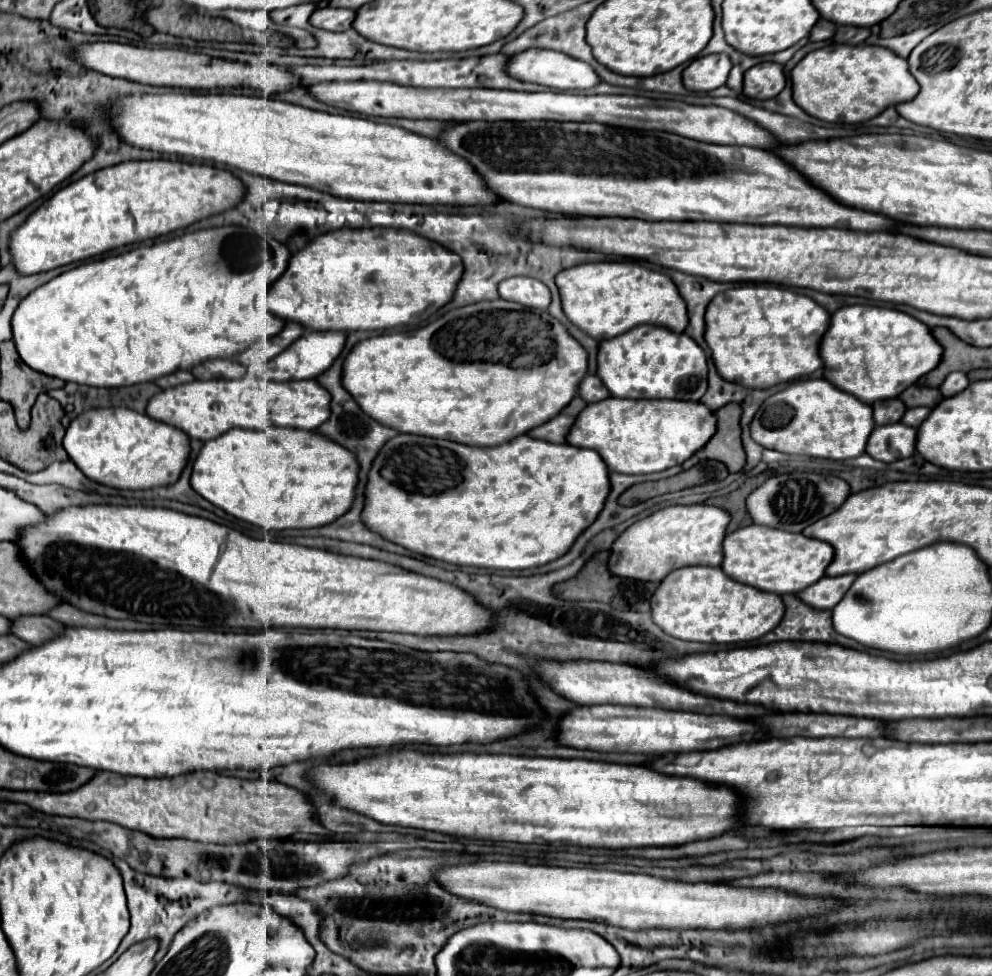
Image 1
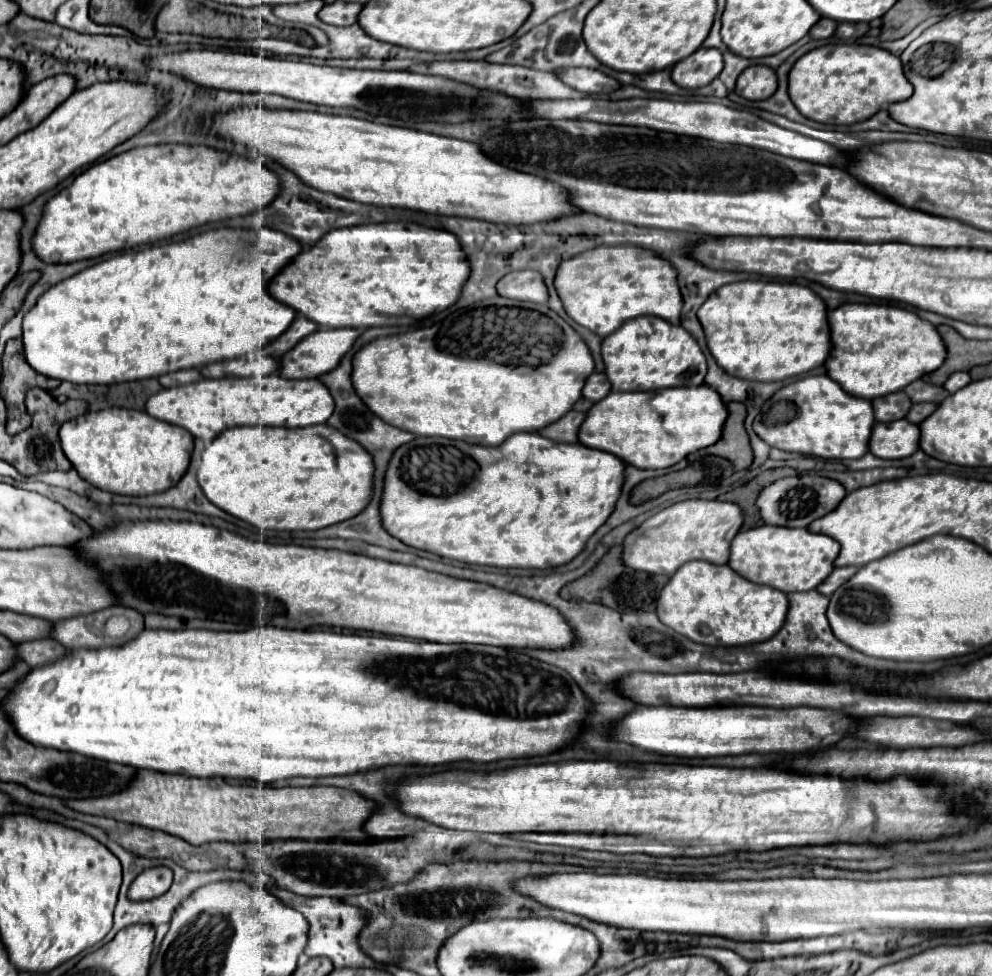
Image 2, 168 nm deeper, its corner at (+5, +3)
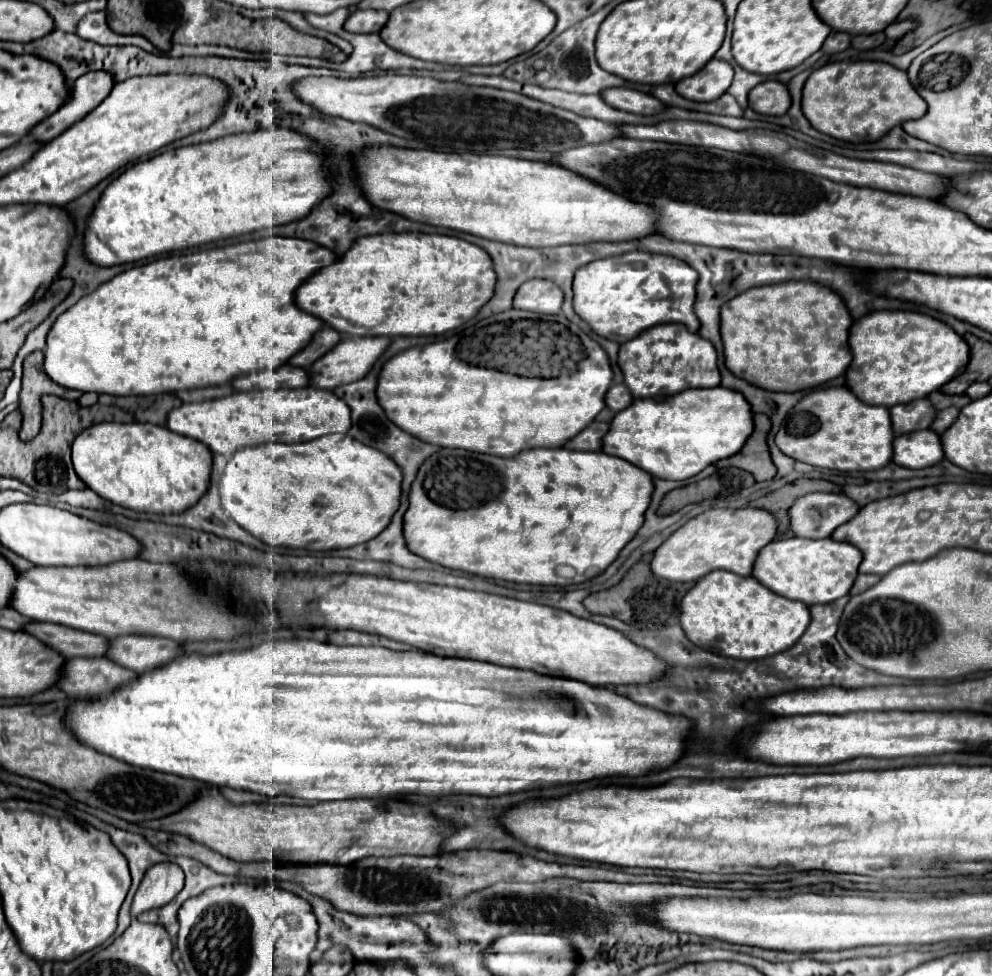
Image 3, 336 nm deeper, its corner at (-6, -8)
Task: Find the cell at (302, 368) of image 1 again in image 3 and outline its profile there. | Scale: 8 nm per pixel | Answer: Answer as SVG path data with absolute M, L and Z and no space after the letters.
M386 336L384 338L344 338L326 356L322 356L320 360L316 360L312 364L310 386L332 390L340 384L350 384L350 382L364 378L370 372L370 368L374 366L374 362L386 352L390 342L392 342L392 338L386 338Z

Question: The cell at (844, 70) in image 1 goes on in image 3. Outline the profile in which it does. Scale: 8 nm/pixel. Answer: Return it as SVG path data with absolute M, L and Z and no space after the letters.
M830 62L810 74L810 78L804 84L802 94L802 108L804 116L808 116L810 124L832 138L846 140L846 142L876 142L880 136L888 134L890 128L914 120L926 114L926 102L924 98L912 88L908 74L904 70L892 68L886 62Z

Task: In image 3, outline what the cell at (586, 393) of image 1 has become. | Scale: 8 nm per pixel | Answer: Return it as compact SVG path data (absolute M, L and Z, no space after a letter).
M616 384L616 386L612 386L612 388L608 390L608 394L606 394L606 406L608 406L610 410L614 410L614 412L620 412L620 410L628 408L632 400L634 400L634 396L632 396L632 392L626 388L626 384Z

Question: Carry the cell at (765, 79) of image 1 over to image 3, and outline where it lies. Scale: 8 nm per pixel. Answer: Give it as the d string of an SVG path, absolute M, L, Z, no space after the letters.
M768 80L756 86L750 96L750 108L758 114L768 114L768 116L782 116L790 108L790 94L786 84Z

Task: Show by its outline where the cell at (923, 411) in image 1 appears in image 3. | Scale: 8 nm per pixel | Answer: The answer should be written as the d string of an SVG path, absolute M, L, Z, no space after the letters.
M950 406L950 408L946 408L946 410L942 410L942 412L938 412L936 414L936 418L934 418L934 422L932 422L932 430L934 432L938 432L938 434L942 434L956 418L958 418L958 408L954 408L954 406Z

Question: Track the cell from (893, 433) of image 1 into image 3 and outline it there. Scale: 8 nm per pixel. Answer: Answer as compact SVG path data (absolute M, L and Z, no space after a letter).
M932 430L910 432L908 436L896 436L894 462L904 468L928 468L944 458L940 448L940 436Z

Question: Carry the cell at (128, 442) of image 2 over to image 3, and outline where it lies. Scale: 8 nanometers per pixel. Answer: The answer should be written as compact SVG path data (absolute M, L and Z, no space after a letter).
M100 422L78 434L72 444L72 464L82 482L112 504L148 514L180 514L206 494L212 470L212 450L200 442L170 432L166 426Z

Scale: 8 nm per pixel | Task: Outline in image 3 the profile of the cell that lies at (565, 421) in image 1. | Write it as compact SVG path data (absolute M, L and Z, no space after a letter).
M594 420L584 432L580 432L578 436L574 436L566 448L570 450L602 450L602 438L606 436L606 432L610 430L608 422L598 422Z

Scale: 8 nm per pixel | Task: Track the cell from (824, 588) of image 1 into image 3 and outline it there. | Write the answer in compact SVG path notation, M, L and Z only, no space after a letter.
M858 574L858 578L856 578L856 584L852 586L852 596L854 594L860 594L860 592L864 592L864 590L868 590L870 586L874 586L876 582L880 582L880 576L876 576L876 574Z

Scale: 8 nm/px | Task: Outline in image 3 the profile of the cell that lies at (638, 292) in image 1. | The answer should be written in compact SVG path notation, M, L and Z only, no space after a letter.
M628 252L590 262L576 270L574 310L596 334L620 344L664 322L682 322L690 332L698 332L700 322L694 316L696 282L696 270L674 256Z

